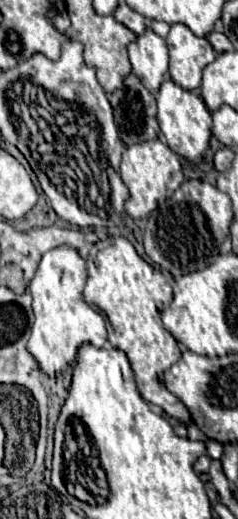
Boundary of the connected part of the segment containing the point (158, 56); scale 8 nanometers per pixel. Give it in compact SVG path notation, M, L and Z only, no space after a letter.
M151 27L145 29L133 43L129 43L129 59L133 73L149 91L157 91L167 77L167 43L163 37L155 35Z

